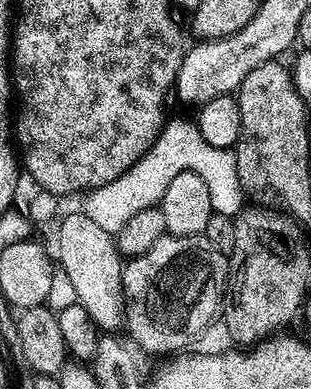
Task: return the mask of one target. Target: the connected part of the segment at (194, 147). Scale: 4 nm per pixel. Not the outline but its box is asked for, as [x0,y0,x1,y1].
[84,118,244,235]

